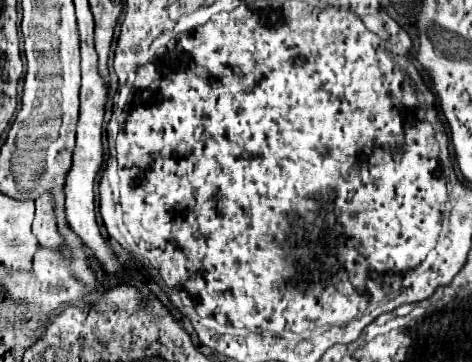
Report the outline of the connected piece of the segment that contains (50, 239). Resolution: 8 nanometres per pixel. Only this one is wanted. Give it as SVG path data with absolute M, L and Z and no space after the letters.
M44 193L40 199L36 199L36 219L32 223L32 233L38 237L40 245L48 249L60 249L64 247L64 241L56 229L54 211L52 211L52 197Z

